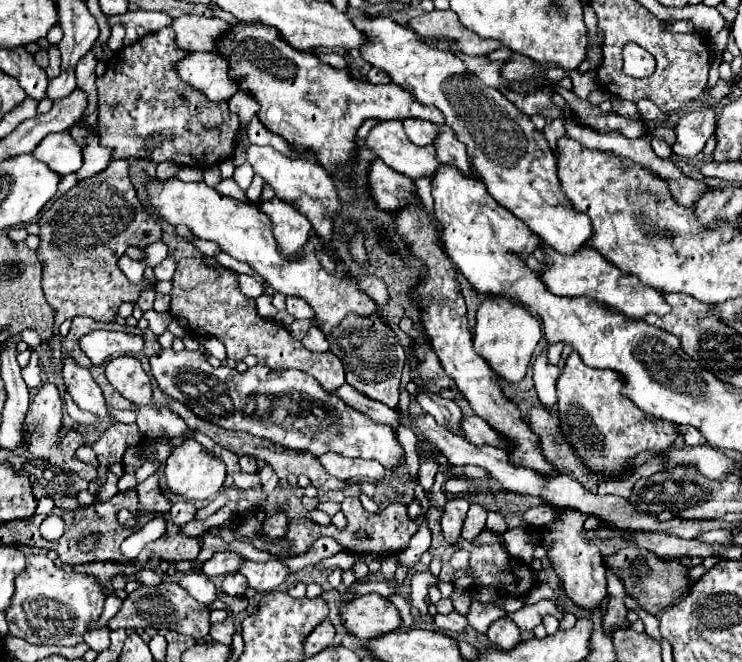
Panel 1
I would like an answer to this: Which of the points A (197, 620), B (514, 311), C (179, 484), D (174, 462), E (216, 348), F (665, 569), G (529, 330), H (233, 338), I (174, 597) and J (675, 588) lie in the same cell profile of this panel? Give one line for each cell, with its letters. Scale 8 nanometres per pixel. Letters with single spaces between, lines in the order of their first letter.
A I
B G
C D
E
F J
H

